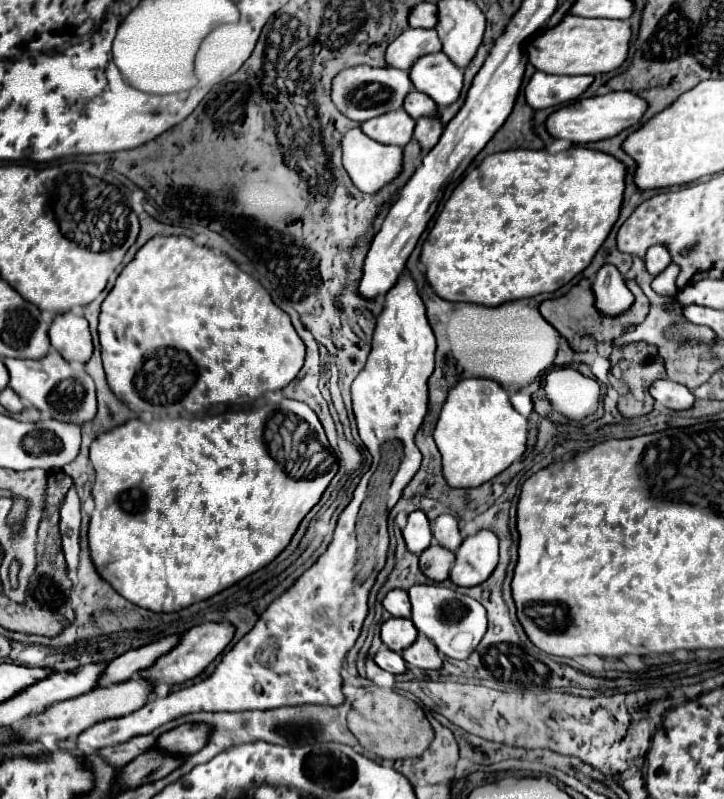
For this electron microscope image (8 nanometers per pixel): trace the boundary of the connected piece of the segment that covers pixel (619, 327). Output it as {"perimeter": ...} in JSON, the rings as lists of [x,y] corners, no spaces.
{"perimeter":[[[582,279],[580,283],[576,283],[566,295],[562,295],[562,297],[558,297],[558,299],[548,299],[548,301],[544,301],[544,303],[540,305],[540,315],[542,315],[562,337],[566,337],[566,341],[568,341],[576,351],[584,347],[584,341],[586,341],[586,339],[592,341],[592,335],[594,335],[594,341],[612,343],[612,341],[620,339],[630,325],[642,323],[644,317],[646,317],[648,311],[650,311],[650,303],[648,303],[648,299],[644,297],[644,293],[640,291],[640,287],[636,287],[636,283],[632,283],[632,281],[628,283],[628,287],[630,287],[630,291],[634,293],[636,301],[634,301],[634,305],[632,305],[624,315],[620,315],[618,319],[600,319],[600,315],[596,315],[596,311],[592,311],[590,281],[586,281],[586,279]]]}

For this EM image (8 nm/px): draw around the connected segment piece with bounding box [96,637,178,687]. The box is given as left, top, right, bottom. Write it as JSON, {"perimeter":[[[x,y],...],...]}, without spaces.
{"perimeter":[[[164,637],[156,643],[150,643],[146,647],[134,649],[134,651],[126,651],[124,655],[116,657],[114,661],[110,661],[106,665],[106,669],[102,671],[96,687],[108,687],[114,683],[124,683],[128,679],[132,679],[136,675],[136,671],[148,667],[148,663],[154,663],[156,655],[164,655],[164,649],[172,647],[172,643],[176,643],[178,637]]]}

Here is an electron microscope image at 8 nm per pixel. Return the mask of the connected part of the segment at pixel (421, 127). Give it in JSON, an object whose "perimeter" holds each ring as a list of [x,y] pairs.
{"perimeter":[[[418,119],[416,121],[416,129],[414,129],[414,137],[422,147],[422,155],[426,155],[442,137],[442,125],[440,119]]]}

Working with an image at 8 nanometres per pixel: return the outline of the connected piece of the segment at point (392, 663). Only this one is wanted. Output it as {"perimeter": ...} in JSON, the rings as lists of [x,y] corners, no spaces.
{"perimeter":[[[380,649],[374,657],[376,665],[382,667],[384,671],[392,673],[392,675],[400,675],[400,673],[406,673],[406,661],[402,659],[400,653],[394,653],[390,649]]]}

